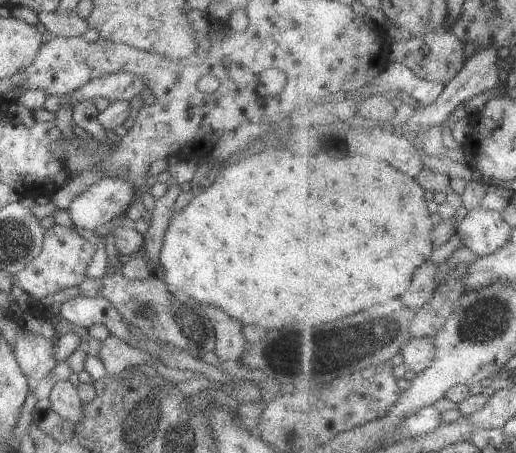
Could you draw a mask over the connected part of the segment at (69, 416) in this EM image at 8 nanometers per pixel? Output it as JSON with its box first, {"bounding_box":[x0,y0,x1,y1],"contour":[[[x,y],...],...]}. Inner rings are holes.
{"bounding_box":[47,379,82,431],"contour":[[[68,379],[59,380],[51,386],[47,400],[51,409],[61,418],[61,424],[68,421],[71,424],[71,430],[74,431],[75,424],[81,419],[82,402]]]}

